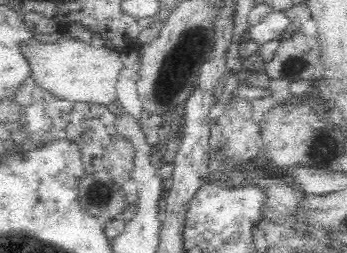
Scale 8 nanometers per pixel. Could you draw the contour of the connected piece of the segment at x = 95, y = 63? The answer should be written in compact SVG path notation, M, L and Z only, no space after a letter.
M70 34L49 44L27 40L27 44L21 46L21 52L29 62L30 76L37 86L64 102L93 102L111 108L111 103L116 99L116 83L122 75L126 75L119 59L120 51L77 42Z

